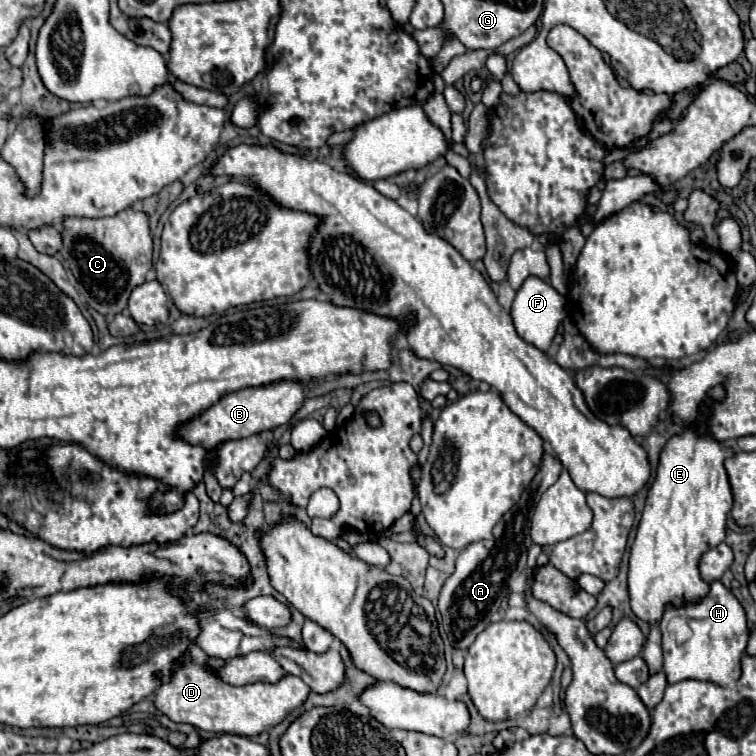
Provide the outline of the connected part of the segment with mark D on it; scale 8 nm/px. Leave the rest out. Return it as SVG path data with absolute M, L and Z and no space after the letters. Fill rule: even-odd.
M186 654L186 656L182 656L182 664L176 670L176 674L172 676L172 680L168 684L162 684L154 692L154 704L172 722L192 724L192 726L196 726L200 730L206 730L206 732L226 732L226 734L240 734L240 736L258 736L264 730L270 730L270 728L278 726L294 708L300 708L306 702L308 694L310 694L308 684L300 676L292 676L292 674L282 676L282 680L278 680L274 684L270 684L270 682L256 682L256 684L246 684L246 686L230 686L230 684L222 682L220 678L216 678L212 672L206 672L202 664L194 664L192 658Z

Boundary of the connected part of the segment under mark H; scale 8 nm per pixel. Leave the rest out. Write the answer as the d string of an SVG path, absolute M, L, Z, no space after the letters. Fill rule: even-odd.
M710 582L708 594L698 602L684 602L680 606L668 604L662 620L662 650L664 650L664 672L668 676L668 684L686 680L686 678L698 678L698 680L710 680L720 686L730 686L740 678L740 658L746 650L748 642L748 626L746 626L746 614L736 596L720 582ZM672 618L684 618L690 628L688 642L680 644L676 636L670 632L670 620Z

